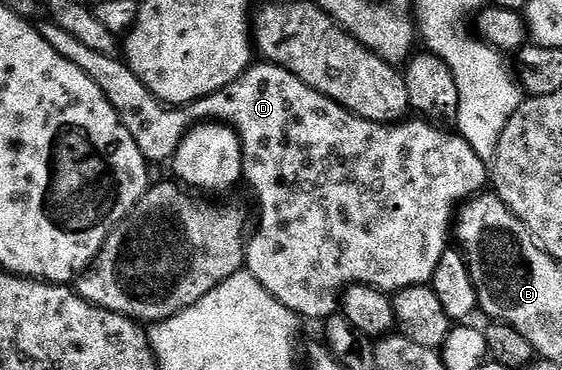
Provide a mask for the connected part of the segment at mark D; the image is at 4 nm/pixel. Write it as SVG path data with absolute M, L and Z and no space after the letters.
M51 22L40 25L39 30L43 38L51 42L51 46L55 46L55 50L63 54L63 58L67 58L67 62L75 62L75 66L79 66L79 70L83 70L83 74L87 74L87 78L91 78L91 82L95 82L99 90L103 90L103 94L119 114L121 124L127 126L127 134L135 138L135 146L139 146L143 158L150 165L156 166L156 164L163 163L164 160L165 163L172 161L179 142L195 124L220 122L237 131L238 136L241 137L241 149L243 150L243 170L245 171L243 180L246 185L249 183L249 188L253 191L254 198L257 199L255 227L245 245L245 268L260 282L263 290L270 292L279 302L283 302L283 306L287 306L287 310L291 310L296 316L306 321L309 319L323 322L328 316L334 315L338 311L342 292L350 284L370 284L371 287L390 294L403 290L407 286L429 284L435 274L435 266L439 266L439 258L443 258L445 249L450 243L451 229L454 227L455 213L459 206L466 200L472 200L484 189L481 188L484 184L486 187L490 183L491 172L486 161L481 160L475 150L456 131L442 130L438 125L420 118L406 118L400 121L399 126L376 124L367 118L359 118L354 112L348 112L331 98L319 94L319 90L311 90L307 82L295 78L295 74L291 74L286 68L280 68L277 64L254 63L235 82L231 82L223 90L205 96L188 106L170 106L162 104L157 97L151 94L151 90L147 90L147 86L143 86L143 82L139 82L139 78L135 78L135 74L124 59L90 50L83 42L78 42L74 36L67 34L67 30L59 30L59 26Z

